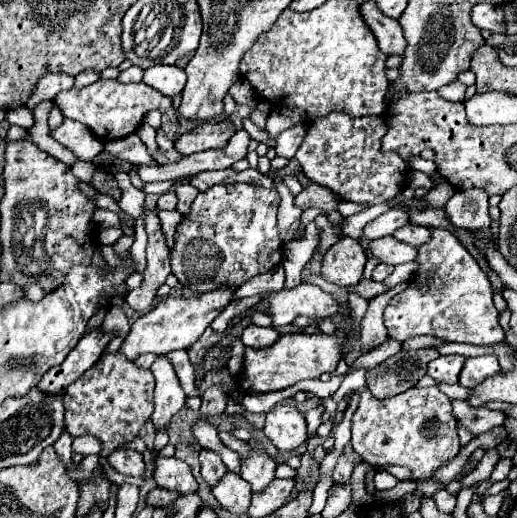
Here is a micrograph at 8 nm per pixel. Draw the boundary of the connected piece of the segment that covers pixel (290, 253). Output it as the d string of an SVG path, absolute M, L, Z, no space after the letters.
M310 222L304 230L302 238L294 238L284 246L284 270L286 270L286 288L294 288L302 280L302 268L312 258L318 246L318 230L316 224Z

